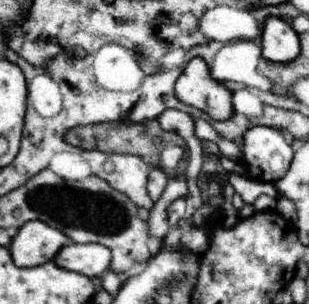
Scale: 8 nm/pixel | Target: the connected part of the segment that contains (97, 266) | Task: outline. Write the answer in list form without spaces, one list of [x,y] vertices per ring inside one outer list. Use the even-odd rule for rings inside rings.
[[[65,244],[53,258],[59,268],[79,272],[85,276],[101,276],[111,262],[111,250],[103,244]]]

